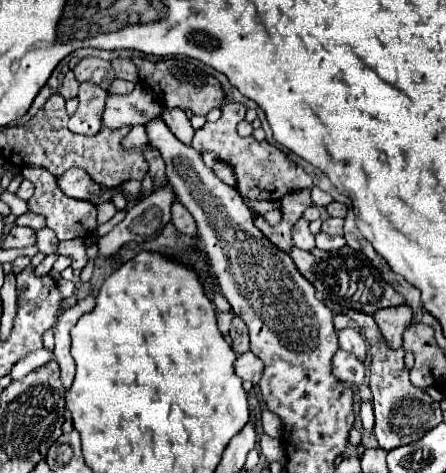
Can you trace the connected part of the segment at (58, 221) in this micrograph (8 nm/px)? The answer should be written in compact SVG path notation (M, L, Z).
M23 167L23 177L29 179L35 185L33 197L27 201L29 211L41 213L47 219L47 227L55 231L57 239L75 239L75 237L89 237L95 233L97 225L97 209L91 201L83 199L69 199L61 187L57 185L57 179L43 167Z

